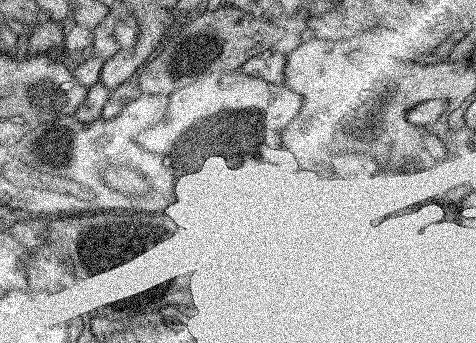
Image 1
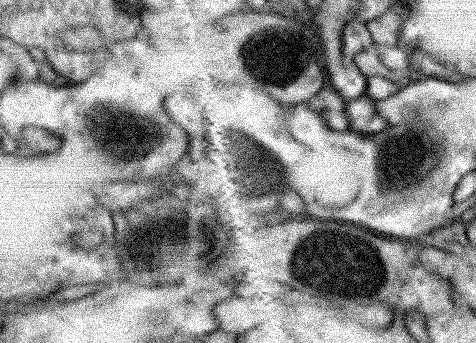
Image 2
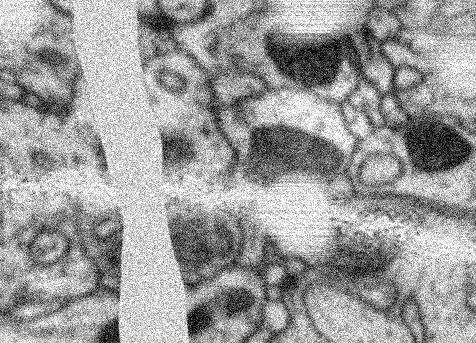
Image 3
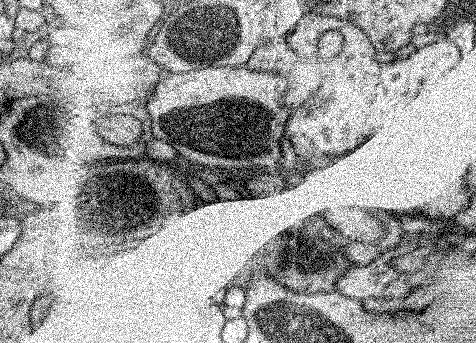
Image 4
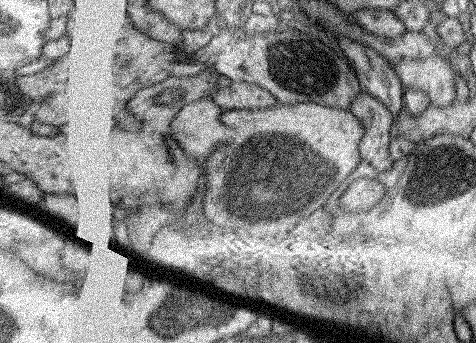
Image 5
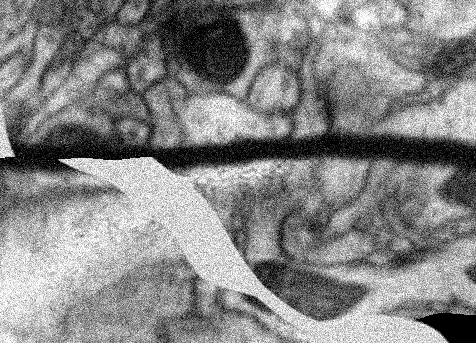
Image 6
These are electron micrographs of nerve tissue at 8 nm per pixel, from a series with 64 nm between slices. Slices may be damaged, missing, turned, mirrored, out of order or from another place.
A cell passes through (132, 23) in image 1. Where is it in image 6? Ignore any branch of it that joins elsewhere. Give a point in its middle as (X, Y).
(133, 10)

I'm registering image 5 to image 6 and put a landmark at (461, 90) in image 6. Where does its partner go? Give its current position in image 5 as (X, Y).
(6, 126)

